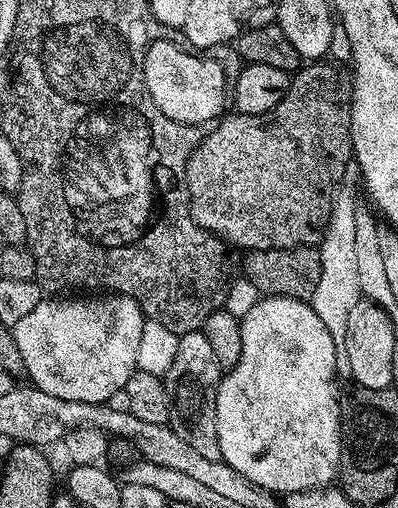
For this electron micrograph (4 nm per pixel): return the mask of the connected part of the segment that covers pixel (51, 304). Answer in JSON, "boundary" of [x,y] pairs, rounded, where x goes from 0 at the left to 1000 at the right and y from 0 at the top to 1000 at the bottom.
{"boundary":[[[264,569],[256,573],[113,575],[58,618],[48,632],[48,667],[65,701],[70,730],[90,754],[148,783],[251,789],[312,758],[329,728],[357,715],[367,699],[367,652],[377,634],[344,583],[314,573]]]}

